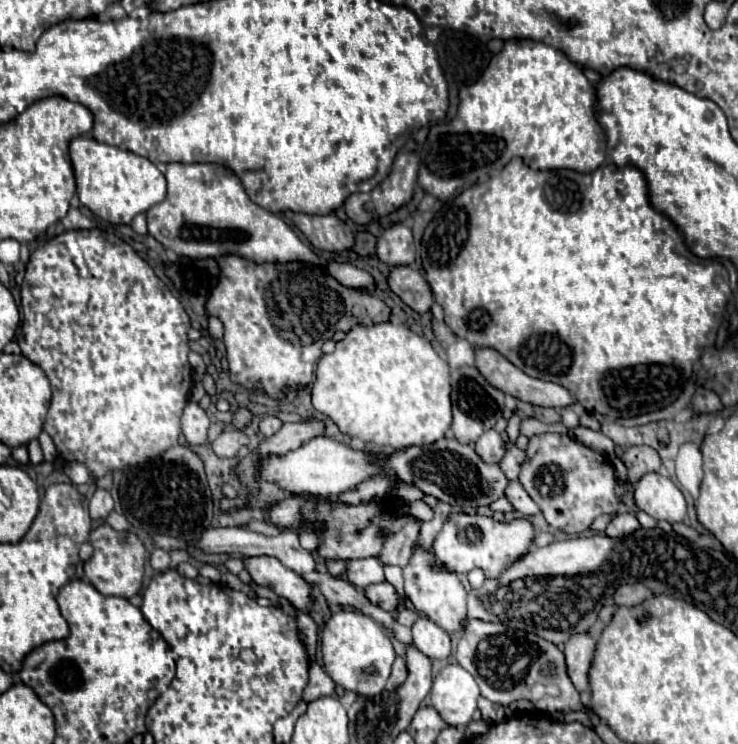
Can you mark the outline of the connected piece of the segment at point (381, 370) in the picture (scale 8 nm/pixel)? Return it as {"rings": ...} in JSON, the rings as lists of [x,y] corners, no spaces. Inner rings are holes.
{"rings":[[[383,322],[375,326],[355,326],[337,342],[333,354],[325,354],[315,372],[317,380],[311,390],[317,412],[329,416],[337,428],[353,438],[377,444],[381,448],[403,450],[409,446],[425,446],[443,438],[451,426],[451,382],[449,364],[433,350],[433,346],[411,332],[407,326]]]}

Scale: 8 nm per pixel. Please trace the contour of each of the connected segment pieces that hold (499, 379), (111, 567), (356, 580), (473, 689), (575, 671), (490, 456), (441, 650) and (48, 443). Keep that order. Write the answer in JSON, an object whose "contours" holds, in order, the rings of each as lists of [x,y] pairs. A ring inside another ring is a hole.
{"contours":[[[[477,348],[475,356],[477,356],[477,368],[479,368],[479,372],[483,372],[485,380],[489,384],[495,384],[495,388],[499,388],[505,394],[511,394],[511,396],[515,396],[515,398],[519,398],[523,402],[529,402],[533,406],[543,406],[543,408],[565,408],[565,406],[571,406],[571,404],[577,402],[575,396],[567,388],[563,388],[561,384],[545,382],[545,380],[527,376],[523,370],[513,366],[505,356],[501,356],[493,348]]],[[[107,524],[97,526],[89,538],[93,546],[93,556],[84,563],[84,577],[89,580],[101,594],[131,598],[141,590],[143,566],[145,566],[145,546],[143,542],[131,534],[119,534]]],[[[357,558],[347,562],[347,580],[357,588],[365,588],[369,584],[385,582],[385,576],[377,558]]],[[[459,664],[439,670],[431,688],[431,704],[451,726],[467,726],[477,710],[479,686]]],[[[587,632],[573,634],[565,644],[569,678],[573,680],[575,688],[579,688],[579,692],[589,688],[589,670],[591,670],[595,646],[597,646],[597,640]]],[[[495,430],[483,432],[483,436],[477,440],[475,450],[479,452],[479,456],[483,458],[483,462],[487,462],[487,464],[497,464],[505,456],[505,448],[503,448],[501,434],[495,432]]],[[[421,616],[413,624],[413,646],[431,660],[447,660],[451,654],[451,636],[435,622]]],[[[43,432],[41,436],[39,436],[39,442],[41,442],[41,448],[43,448],[43,454],[45,454],[45,460],[47,462],[53,462],[55,460],[55,446],[53,446],[53,440]]]]}

